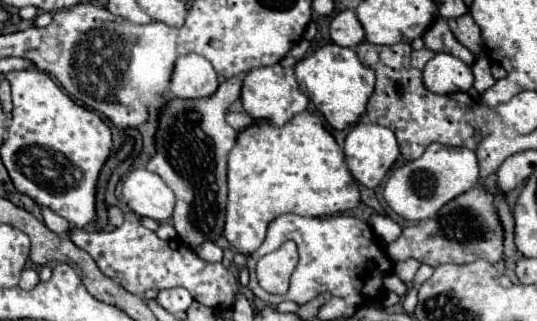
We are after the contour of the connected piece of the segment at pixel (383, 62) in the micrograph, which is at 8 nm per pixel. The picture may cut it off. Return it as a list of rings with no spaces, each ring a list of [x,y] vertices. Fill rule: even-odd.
[[[362,42],[356,46],[356,54],[360,56],[360,60],[364,60],[366,52],[370,50],[378,52],[380,58],[376,64],[372,64],[372,70],[376,72],[376,90],[368,100],[366,116],[372,124],[386,126],[396,134],[400,154],[408,162],[420,158],[426,146],[432,142],[440,142],[446,146],[462,146],[470,150],[478,146],[478,142],[484,138],[486,126],[476,130],[476,124],[480,124],[478,104],[474,104],[474,100],[466,92],[456,92],[448,96],[432,94],[422,82],[422,72],[410,66],[412,48],[406,42],[392,46],[376,46],[370,42]]]

